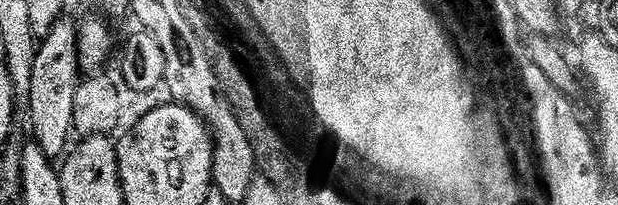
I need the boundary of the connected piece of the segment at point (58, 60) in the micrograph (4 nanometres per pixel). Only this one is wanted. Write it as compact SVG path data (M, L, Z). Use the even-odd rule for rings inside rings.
M60 17L48 33L42 34L33 59L33 83L29 83L29 99L25 102L25 109L31 112L31 129L35 132L34 144L39 145L41 151L52 159L62 158L72 144L71 137L73 138L75 127L73 99L77 95L81 80L79 27L74 20L71 22L69 17Z

